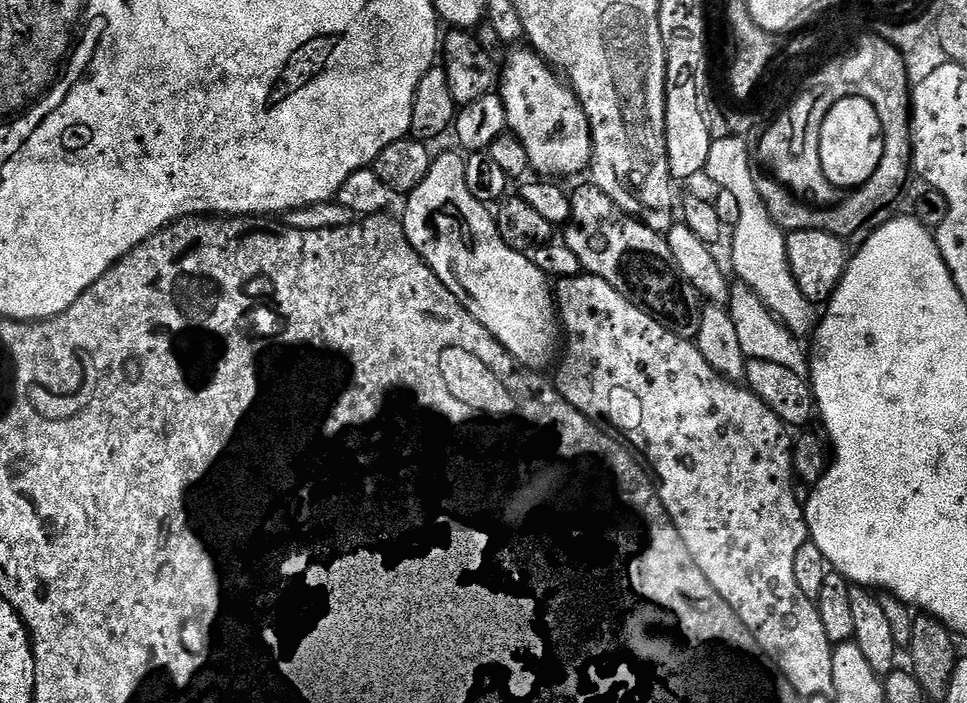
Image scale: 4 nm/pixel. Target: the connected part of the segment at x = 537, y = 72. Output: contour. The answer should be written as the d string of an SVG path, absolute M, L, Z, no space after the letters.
M516 46L507 53L498 76L498 95L504 100L506 118L511 135L526 146L526 158L532 163L531 171L544 178L576 176L592 162L592 131L586 110L572 89L572 85L547 60L543 60L531 47Z

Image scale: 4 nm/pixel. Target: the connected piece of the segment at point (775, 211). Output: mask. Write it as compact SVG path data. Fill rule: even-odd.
M878 162L878 170L874 170L871 178L860 185L858 190L849 191L845 200L843 198L831 206L813 206L811 203L801 202L775 176L763 175L756 176L756 189L770 218L786 234L798 230L822 230L848 242L851 241L851 236L858 235L875 216L882 215L891 204L896 204L901 199L897 192L892 192L892 184L896 184L896 180L892 180L892 168L884 168L883 162Z

